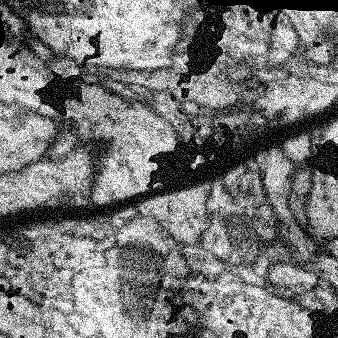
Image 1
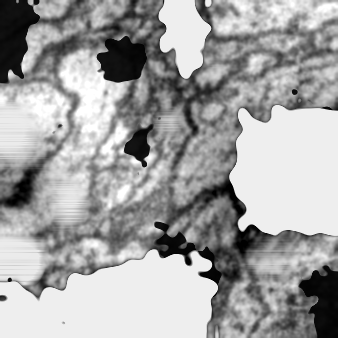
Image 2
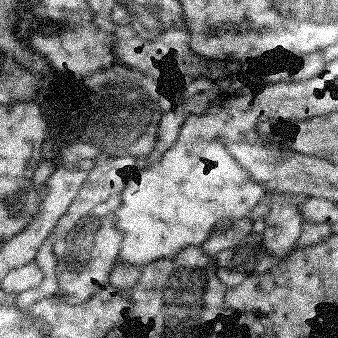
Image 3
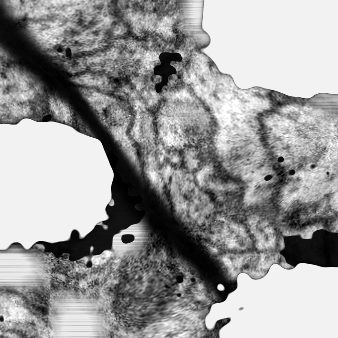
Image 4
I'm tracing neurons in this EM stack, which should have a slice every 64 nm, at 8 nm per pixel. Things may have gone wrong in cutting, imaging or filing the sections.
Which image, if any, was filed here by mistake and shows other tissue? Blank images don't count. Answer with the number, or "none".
none

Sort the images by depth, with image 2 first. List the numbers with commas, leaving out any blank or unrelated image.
2, 4, 1, 3

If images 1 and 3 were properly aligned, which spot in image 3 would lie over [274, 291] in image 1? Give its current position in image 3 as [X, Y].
[42, 290]

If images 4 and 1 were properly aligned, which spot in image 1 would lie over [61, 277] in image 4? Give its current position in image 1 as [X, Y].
[61, 275]

